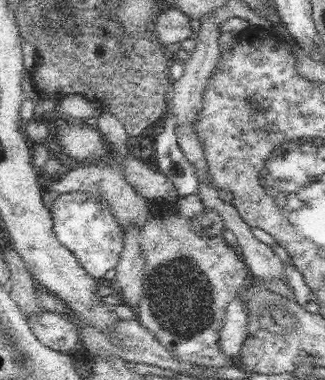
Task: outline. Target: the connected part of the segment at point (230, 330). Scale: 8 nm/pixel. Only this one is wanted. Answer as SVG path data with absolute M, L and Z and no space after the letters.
M236 298L228 304L225 312L223 328L219 334L221 353L238 358L245 338L247 338L247 307L243 299Z

